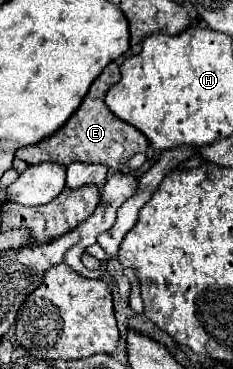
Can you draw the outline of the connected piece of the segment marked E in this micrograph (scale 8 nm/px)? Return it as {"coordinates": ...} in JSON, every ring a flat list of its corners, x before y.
{"coordinates":[[110,62,102,74,92,82,88,94,84,96,80,108,70,116,70,120,60,128,60,132,52,134,50,138,44,138,36,146,24,146,16,150,16,158,28,162,28,164,40,164,40,162,60,162,62,166,70,166,72,162,86,162,86,164,104,164,106,168,120,170,128,164,128,160,138,152,148,152,150,142,144,134,140,134,138,128,128,122,114,116,108,106,104,104,104,96,120,80,120,70,116,62]]}

